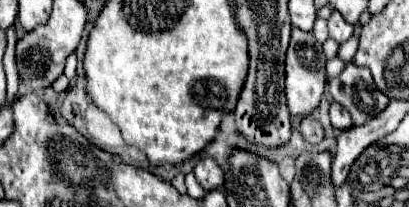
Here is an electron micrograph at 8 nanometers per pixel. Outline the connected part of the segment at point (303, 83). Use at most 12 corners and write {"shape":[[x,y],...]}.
{"shape":[[293,27],[285,65],[289,113],[305,117],[325,89],[325,55]]}

